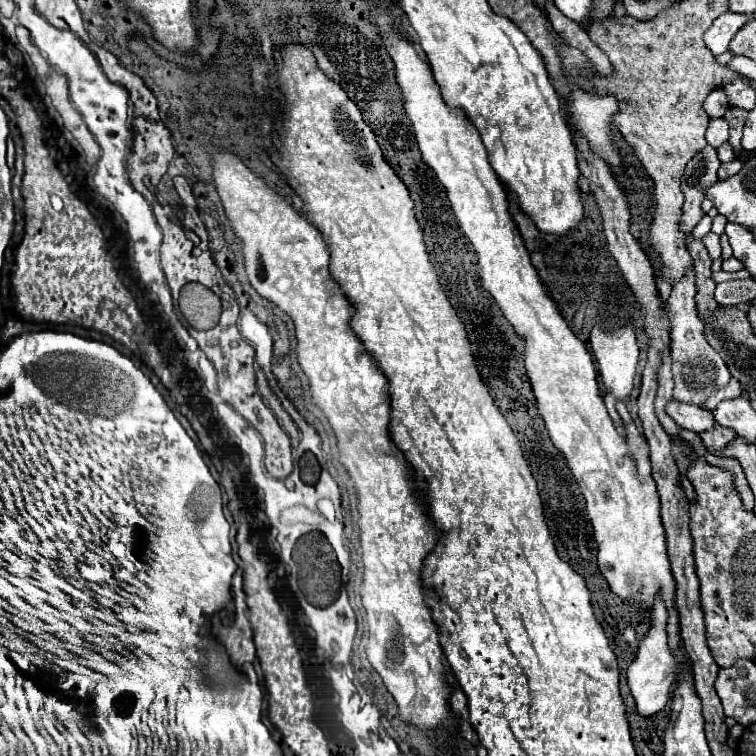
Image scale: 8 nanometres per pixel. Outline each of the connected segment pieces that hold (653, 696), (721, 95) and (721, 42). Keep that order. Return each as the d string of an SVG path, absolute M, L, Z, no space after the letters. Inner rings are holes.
M658 597L658 601L654 601L654 605L650 607L650 629L640 641L636 659L628 667L628 685L636 699L636 711L642 717L652 717L666 707L668 693L678 677L678 661L674 657L674 651L668 645L668 631L666 631L668 617L670 617L670 609Z
M716 89L710 97L706 97L706 105L704 105L706 113L714 119L714 117L722 117L724 111L728 109L728 97L722 89Z
M724 13L718 19L714 19L714 23L710 25L710 29L704 33L704 41L708 45L708 49L714 55L726 53L730 47L732 37L738 33L738 29L748 21L748 17L742 17L740 13Z

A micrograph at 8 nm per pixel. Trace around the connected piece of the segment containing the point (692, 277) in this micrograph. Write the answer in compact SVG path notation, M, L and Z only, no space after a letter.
M694 267L686 269L684 277L674 283L668 299L670 319L672 319L672 373L674 373L674 399L680 403L704 405L708 397L712 397L720 387L728 385L730 371L724 359L710 347L704 335L704 323L696 315L696 271Z

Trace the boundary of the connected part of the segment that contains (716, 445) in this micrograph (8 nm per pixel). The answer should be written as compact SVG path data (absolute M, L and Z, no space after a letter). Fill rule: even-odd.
M714 425L712 431L706 431L700 437L702 437L702 441L710 453L724 455L724 451L728 449L728 445L736 437L736 433L732 429L722 429L720 425Z

